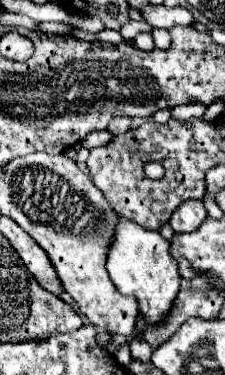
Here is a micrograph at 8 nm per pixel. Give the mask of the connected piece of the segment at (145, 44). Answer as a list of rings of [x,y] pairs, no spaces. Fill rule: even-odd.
[[[140,33],[134,43],[132,43],[136,49],[140,51],[152,51],[154,49],[154,41],[152,41],[152,35],[150,33]]]

